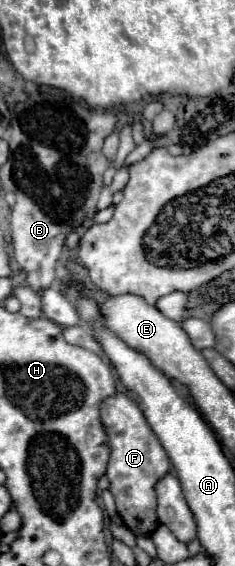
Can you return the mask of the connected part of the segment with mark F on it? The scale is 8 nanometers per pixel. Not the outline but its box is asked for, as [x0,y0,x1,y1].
[101,394,171,536]

